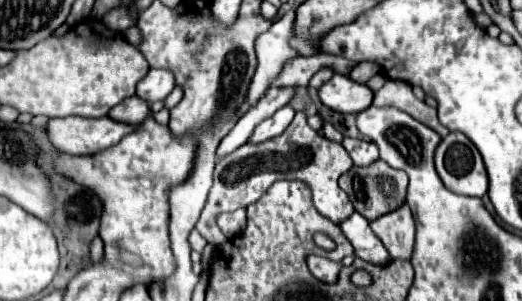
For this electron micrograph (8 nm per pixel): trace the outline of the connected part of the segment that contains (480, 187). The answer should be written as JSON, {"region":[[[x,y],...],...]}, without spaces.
{"region":[[[448,133],[436,147],[436,171],[442,183],[468,197],[482,197],[488,191],[488,175],[482,155],[464,133]]]}

